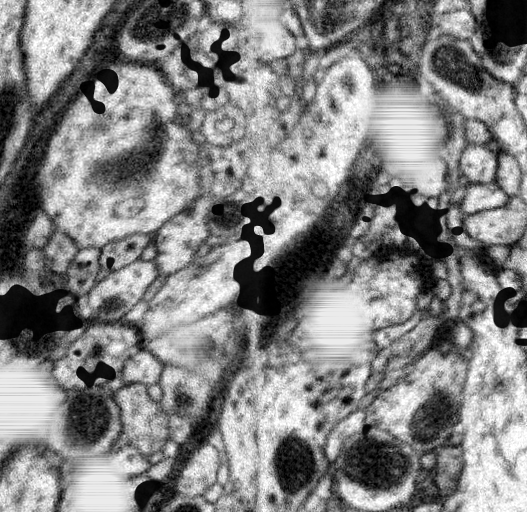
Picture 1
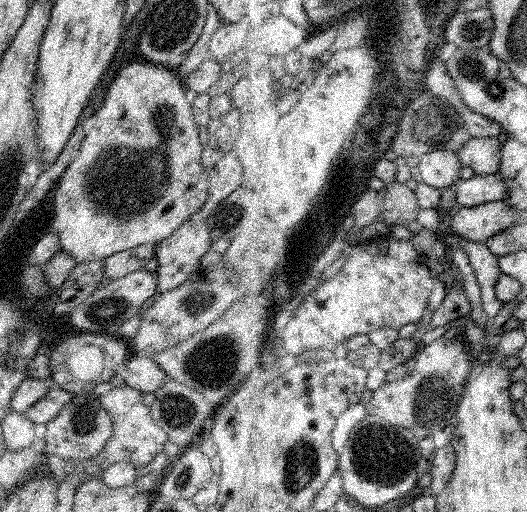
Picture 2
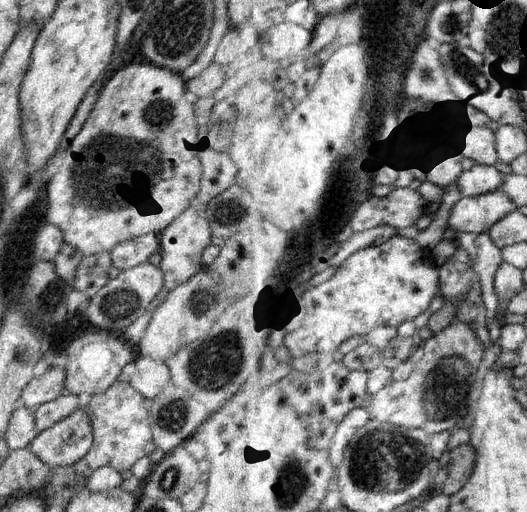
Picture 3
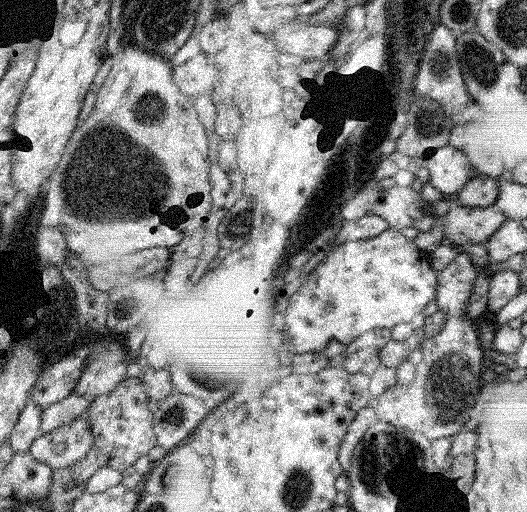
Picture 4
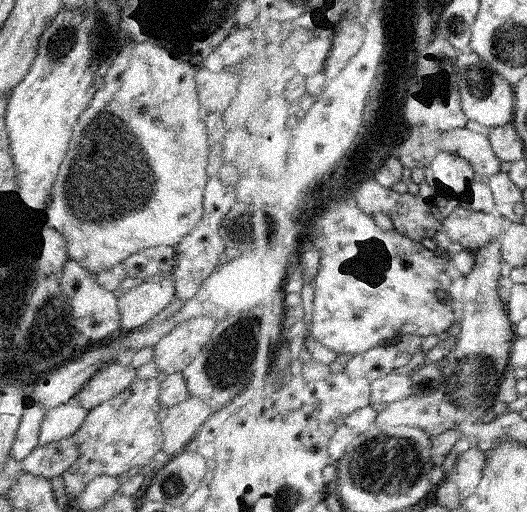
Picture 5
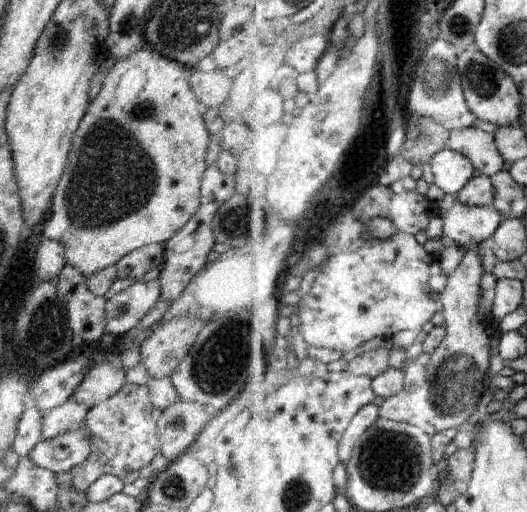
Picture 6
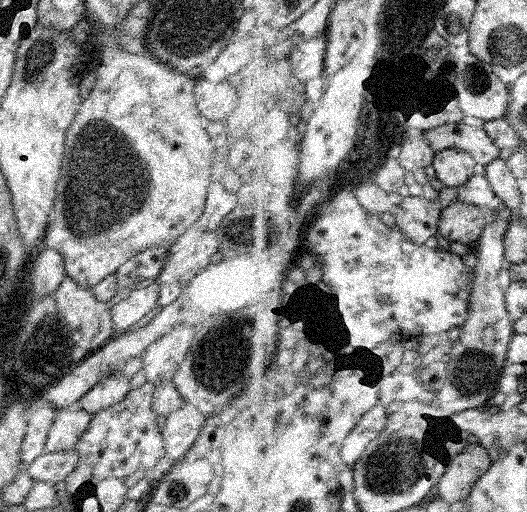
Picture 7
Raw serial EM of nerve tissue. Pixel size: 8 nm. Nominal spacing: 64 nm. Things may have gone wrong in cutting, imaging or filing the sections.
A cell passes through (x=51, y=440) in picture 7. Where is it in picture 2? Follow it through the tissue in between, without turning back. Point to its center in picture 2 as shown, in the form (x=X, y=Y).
(x=41, y=415)

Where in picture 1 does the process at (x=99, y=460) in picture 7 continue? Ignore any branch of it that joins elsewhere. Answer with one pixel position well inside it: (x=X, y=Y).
(x=145, y=420)

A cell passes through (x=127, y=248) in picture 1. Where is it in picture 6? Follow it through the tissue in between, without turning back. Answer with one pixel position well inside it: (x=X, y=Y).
(x=139, y=263)

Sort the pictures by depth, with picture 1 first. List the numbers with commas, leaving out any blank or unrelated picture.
1, 2, 3, 4, 6, 5, 7

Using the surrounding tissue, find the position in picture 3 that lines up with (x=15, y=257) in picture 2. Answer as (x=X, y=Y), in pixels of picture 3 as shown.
(x=22, y=243)

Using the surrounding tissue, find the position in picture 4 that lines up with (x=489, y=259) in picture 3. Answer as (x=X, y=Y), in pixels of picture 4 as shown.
(x=486, y=265)

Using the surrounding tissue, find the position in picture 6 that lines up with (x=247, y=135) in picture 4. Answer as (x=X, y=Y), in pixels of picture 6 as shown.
(x=246, y=137)

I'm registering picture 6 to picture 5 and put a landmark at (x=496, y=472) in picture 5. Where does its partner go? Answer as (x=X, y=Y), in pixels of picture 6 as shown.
(x=490, y=472)

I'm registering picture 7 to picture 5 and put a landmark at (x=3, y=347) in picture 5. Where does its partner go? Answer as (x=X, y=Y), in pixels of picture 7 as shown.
(x=3, y=355)

